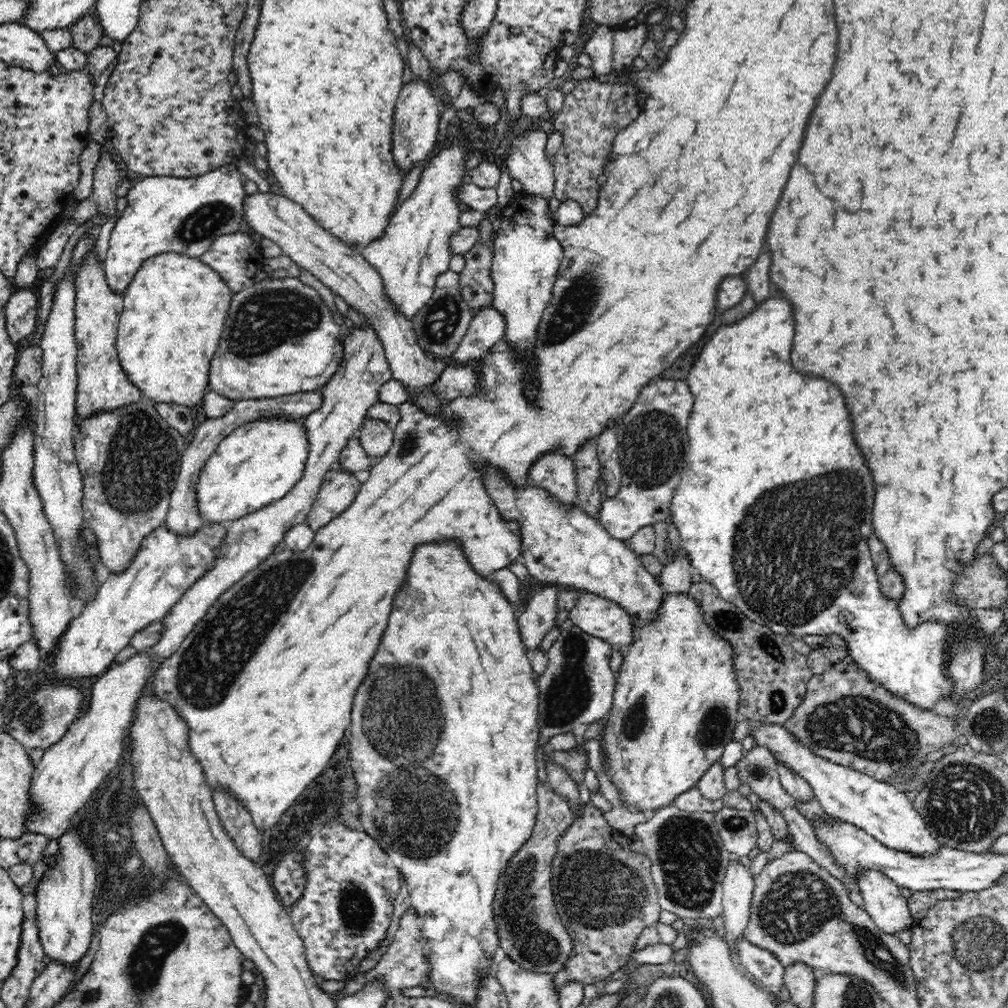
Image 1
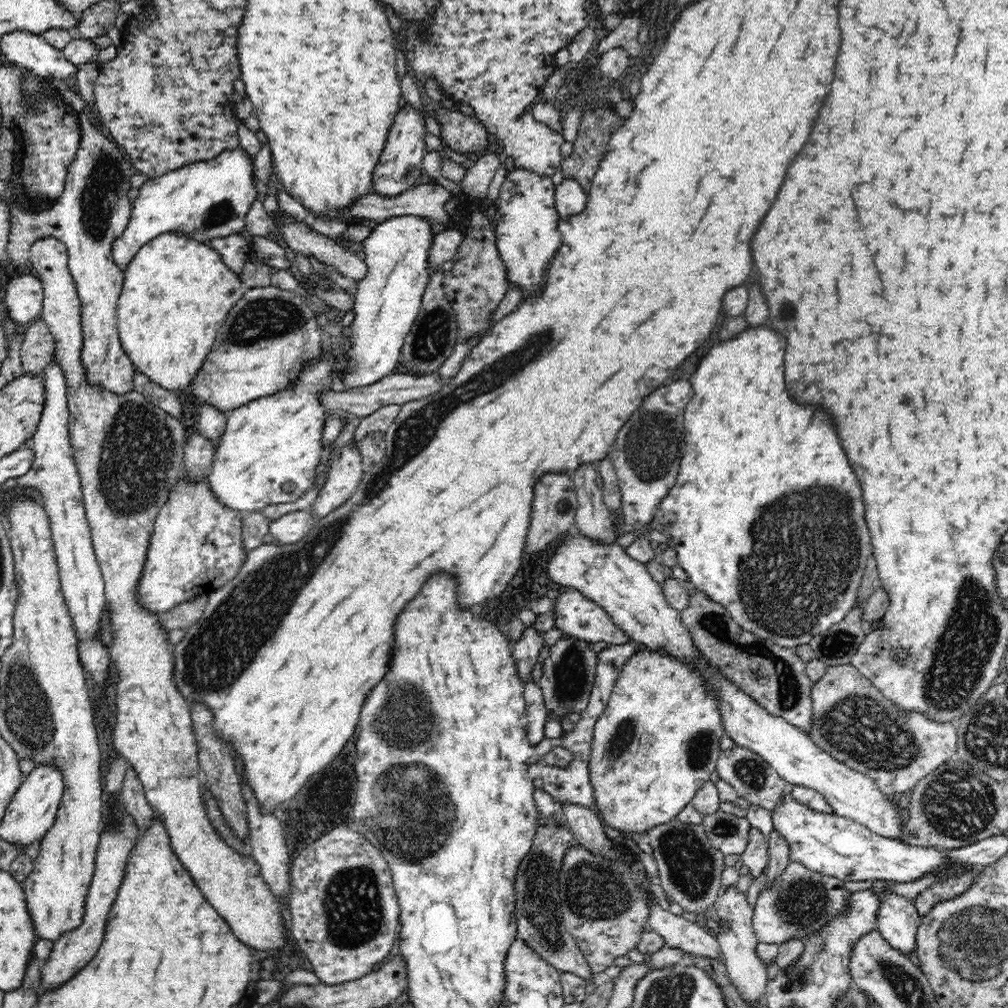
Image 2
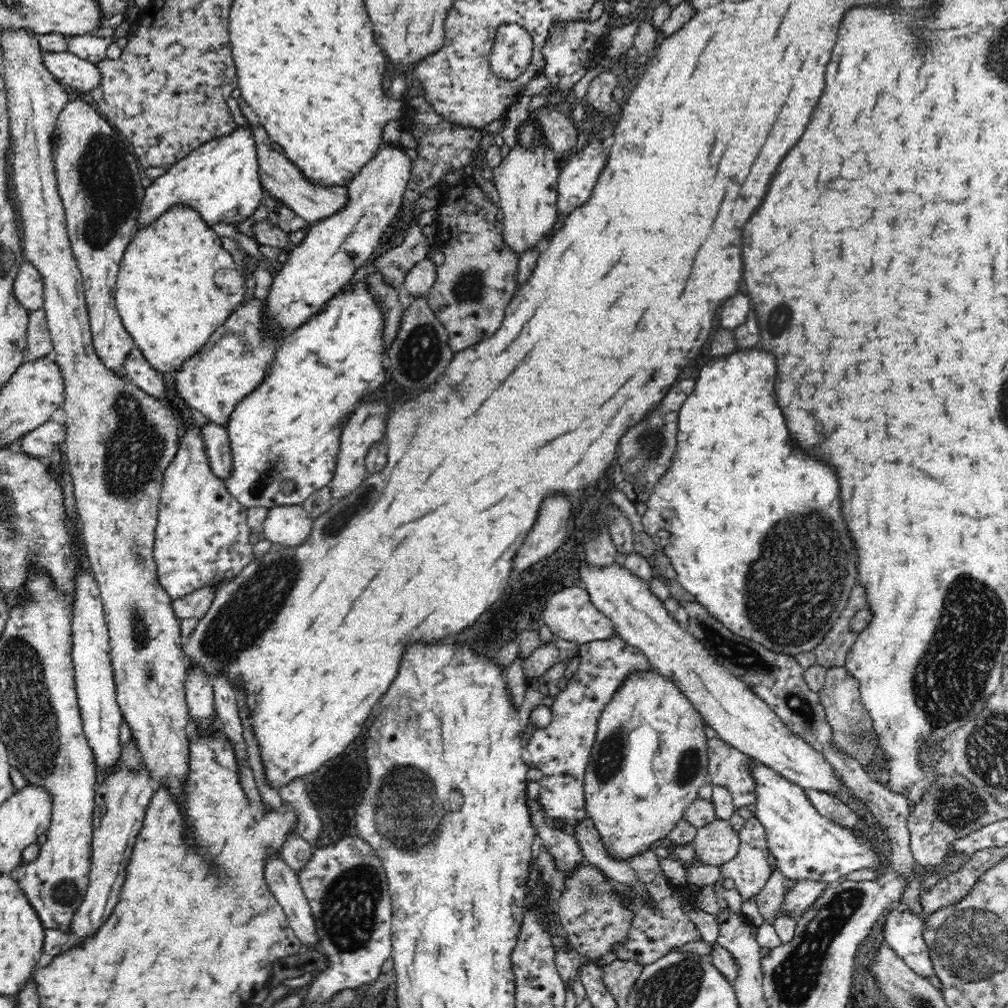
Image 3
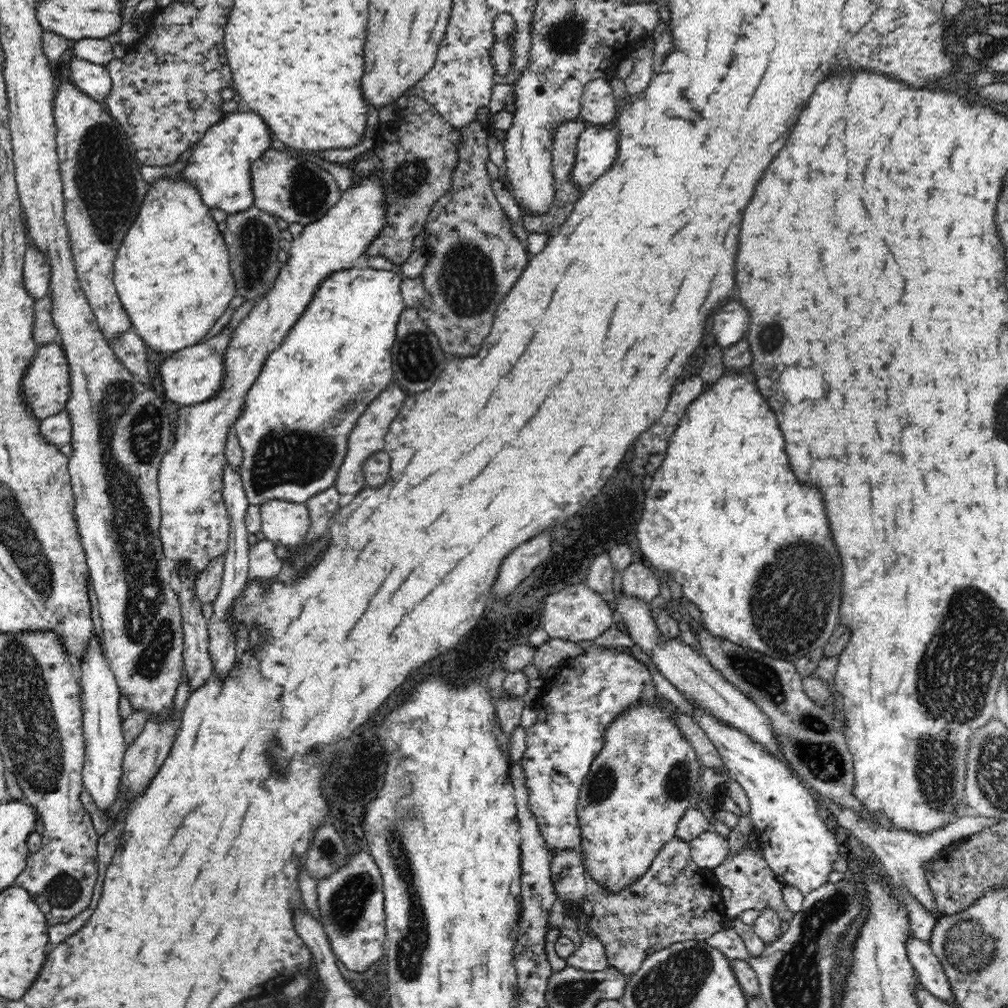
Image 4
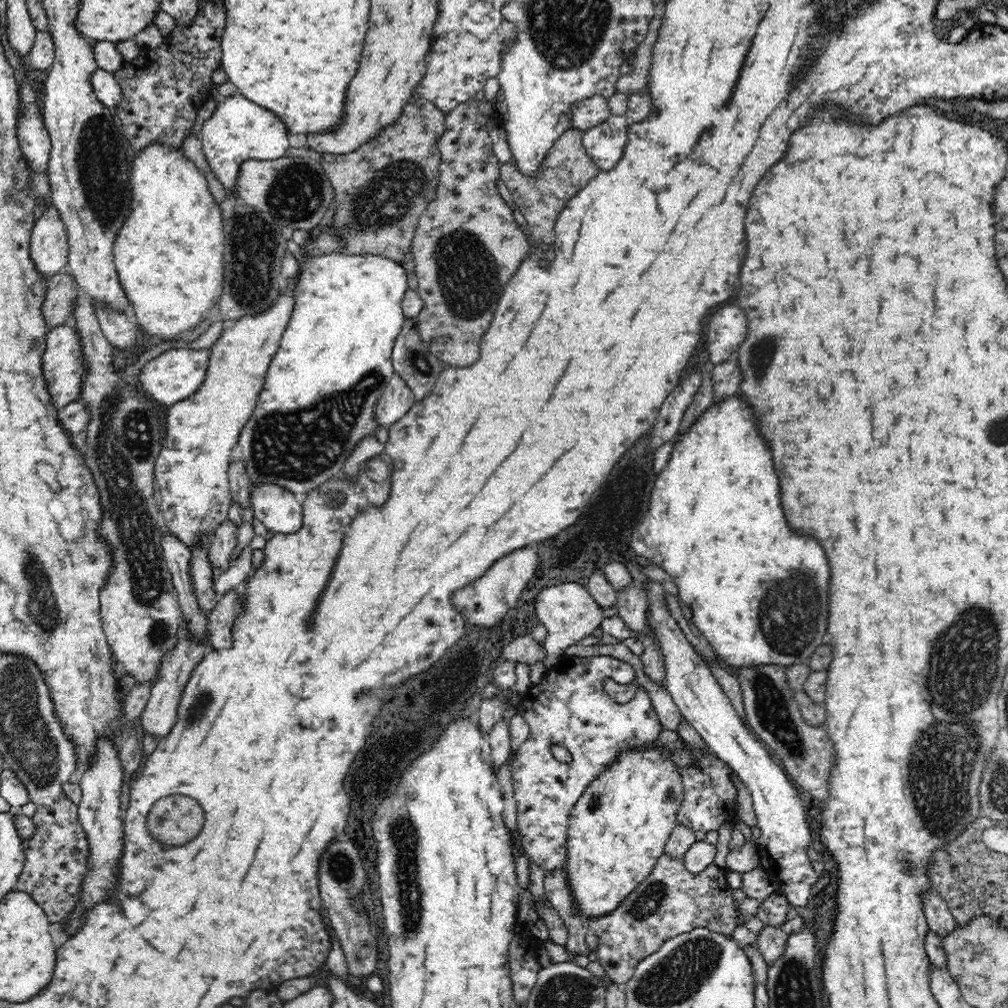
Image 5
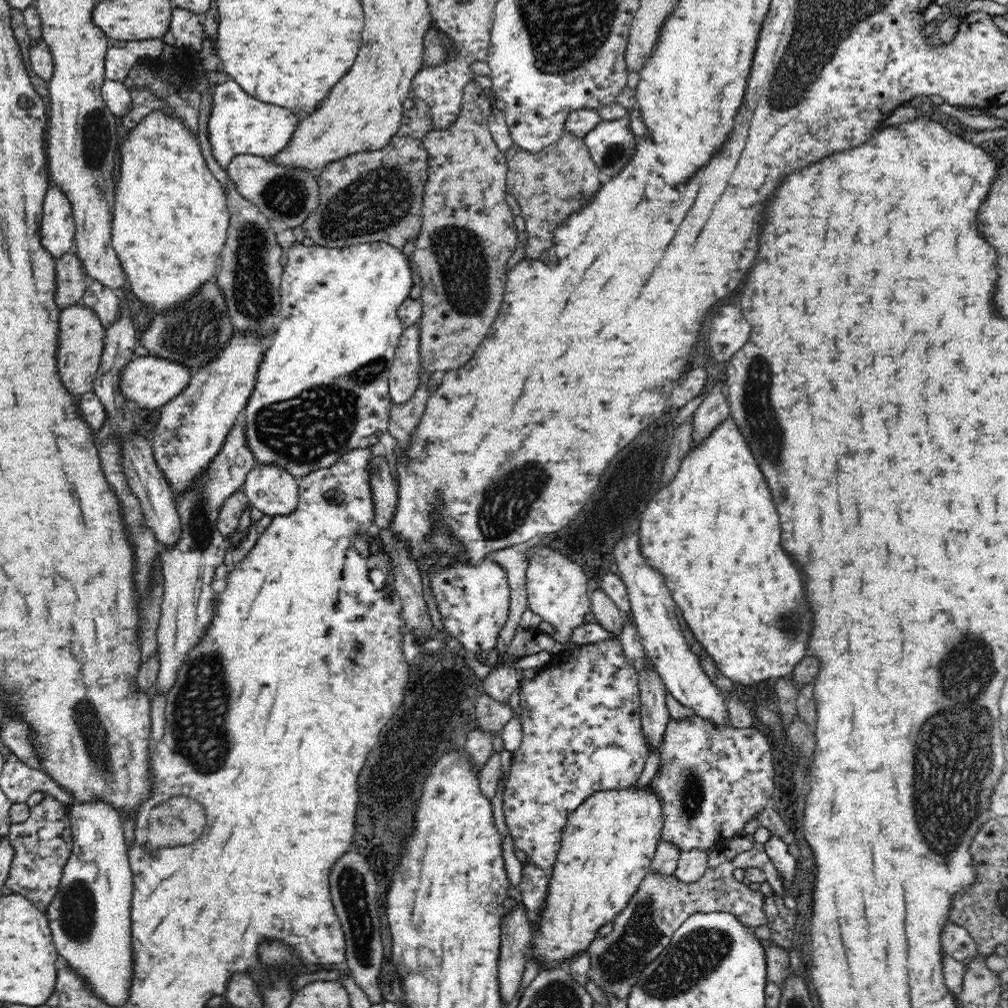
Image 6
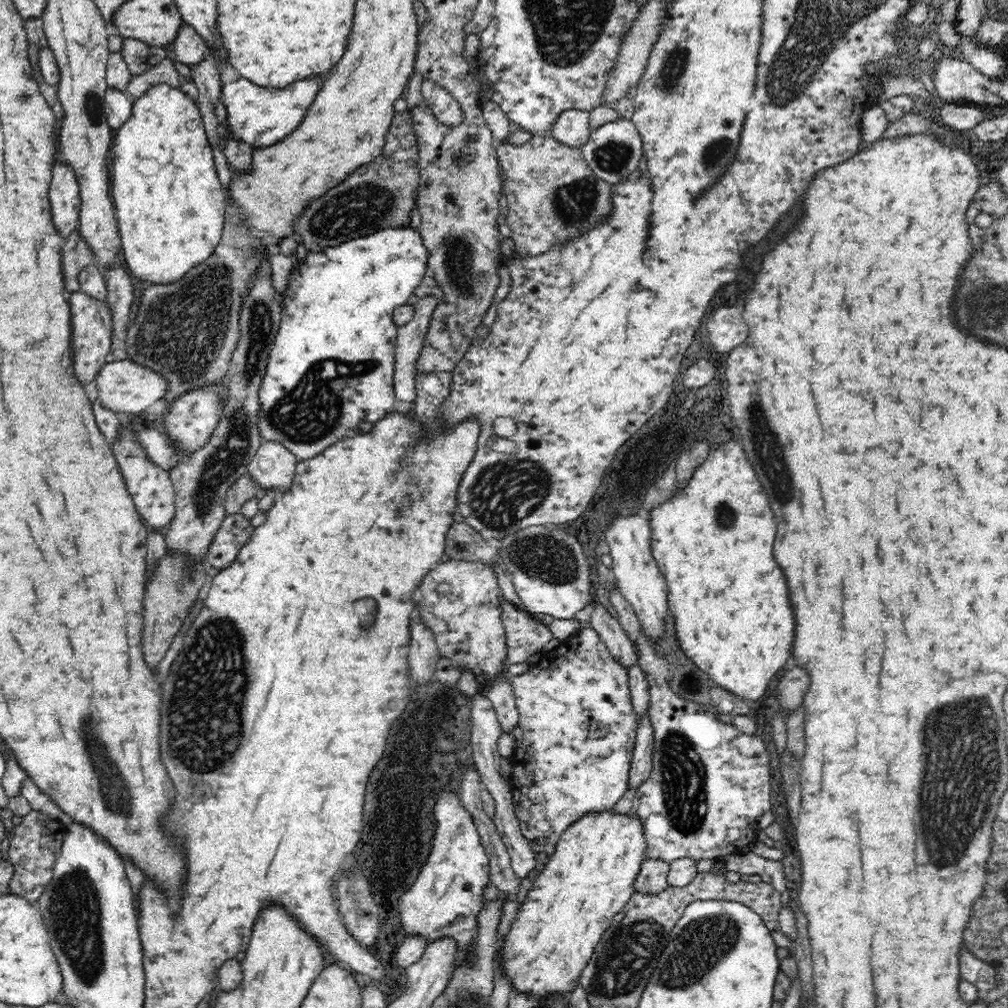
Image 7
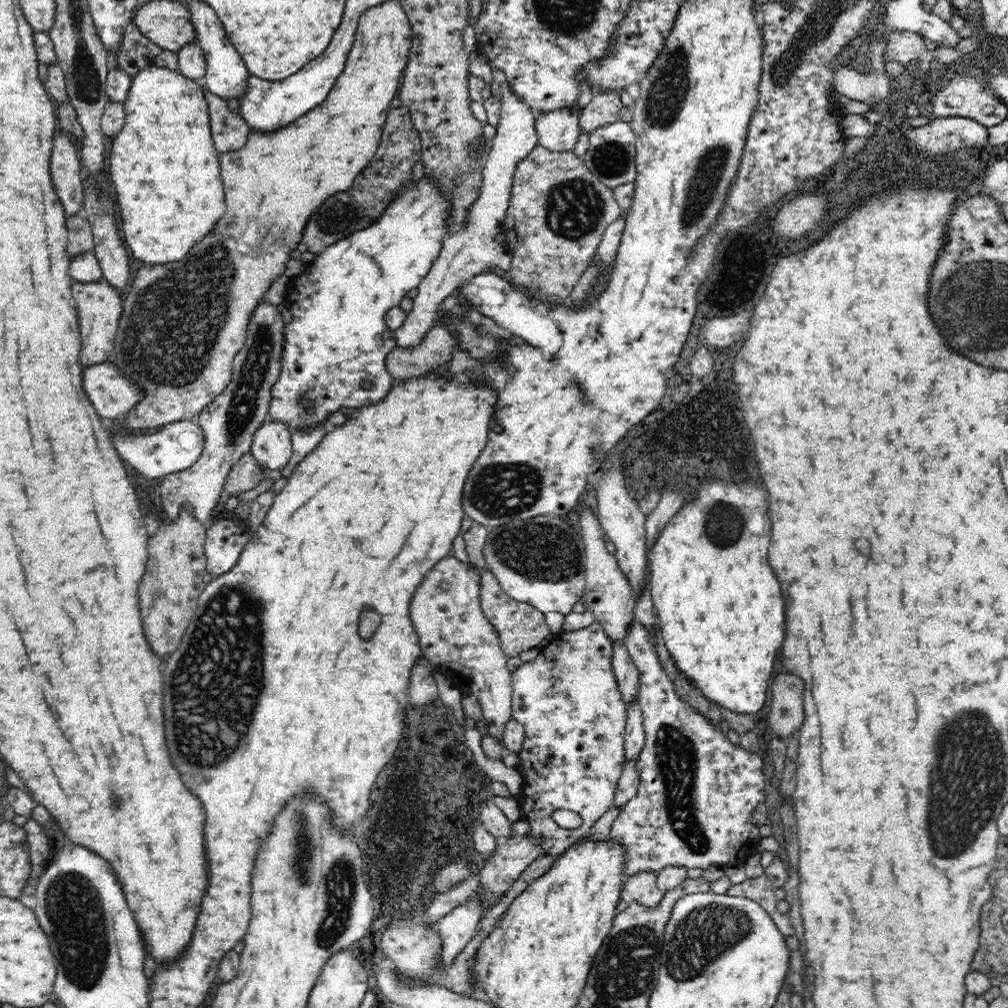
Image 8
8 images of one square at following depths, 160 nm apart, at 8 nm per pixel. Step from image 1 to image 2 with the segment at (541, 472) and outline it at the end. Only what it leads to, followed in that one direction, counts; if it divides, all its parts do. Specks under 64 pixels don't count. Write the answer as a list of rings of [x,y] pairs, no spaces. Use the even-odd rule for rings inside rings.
[[[566,473],[540,476],[540,482],[536,482],[536,486],[534,486],[530,528],[526,536],[525,549],[527,552],[544,550],[550,542],[554,542],[575,528],[575,512],[578,506],[577,493],[574,481],[570,476],[566,476]]]

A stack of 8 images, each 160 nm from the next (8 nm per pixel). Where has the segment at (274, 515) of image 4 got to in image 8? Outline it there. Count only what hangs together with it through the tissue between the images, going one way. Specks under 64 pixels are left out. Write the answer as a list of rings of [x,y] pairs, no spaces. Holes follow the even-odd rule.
[[[268,419],[255,432],[250,451],[259,467],[282,470],[293,452],[291,431],[283,422]]]

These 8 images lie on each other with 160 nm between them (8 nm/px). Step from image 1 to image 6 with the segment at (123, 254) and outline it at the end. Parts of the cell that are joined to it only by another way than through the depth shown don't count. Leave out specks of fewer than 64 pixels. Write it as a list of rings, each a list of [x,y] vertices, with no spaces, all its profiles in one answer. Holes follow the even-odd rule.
[[[226,81],[213,89],[213,107],[207,130],[212,155],[224,171],[237,155],[252,154],[266,160],[274,159],[288,147],[300,116],[287,108],[262,102],[244,92],[236,81]]]

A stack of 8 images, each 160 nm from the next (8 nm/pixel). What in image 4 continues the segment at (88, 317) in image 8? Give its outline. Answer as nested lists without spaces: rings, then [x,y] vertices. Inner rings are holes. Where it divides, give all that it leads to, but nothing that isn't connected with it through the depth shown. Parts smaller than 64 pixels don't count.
[[[52,342],[39,347],[31,364],[27,366],[21,384],[21,394],[32,415],[42,421],[65,409],[71,393],[70,384],[69,364],[65,352],[61,343]]]

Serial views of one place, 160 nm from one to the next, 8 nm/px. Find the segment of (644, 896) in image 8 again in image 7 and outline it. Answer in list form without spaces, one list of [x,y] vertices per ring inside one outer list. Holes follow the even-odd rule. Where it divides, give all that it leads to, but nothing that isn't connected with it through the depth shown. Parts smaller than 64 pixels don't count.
[[[646,858],[636,876],[634,889],[641,894],[660,894],[668,886],[666,880],[670,863],[662,859]]]

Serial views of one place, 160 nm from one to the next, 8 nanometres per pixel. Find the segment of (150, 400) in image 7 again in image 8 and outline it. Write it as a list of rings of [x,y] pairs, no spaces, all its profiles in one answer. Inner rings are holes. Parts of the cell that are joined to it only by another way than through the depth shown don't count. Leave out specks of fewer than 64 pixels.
[[[114,363],[83,367],[82,384],[88,399],[102,420],[111,421],[128,412],[142,400],[142,389],[124,378]]]

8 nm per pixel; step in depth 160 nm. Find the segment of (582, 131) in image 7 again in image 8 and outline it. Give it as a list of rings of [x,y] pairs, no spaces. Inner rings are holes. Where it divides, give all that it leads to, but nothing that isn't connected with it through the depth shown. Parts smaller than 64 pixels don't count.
[[[578,107],[553,110],[535,118],[538,146],[553,152],[571,151],[580,137],[580,109]]]

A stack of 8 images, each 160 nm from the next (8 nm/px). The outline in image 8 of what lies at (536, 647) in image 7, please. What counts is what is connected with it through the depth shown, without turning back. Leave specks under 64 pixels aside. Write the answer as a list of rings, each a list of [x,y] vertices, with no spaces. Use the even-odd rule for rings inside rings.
[[[476,570],[480,577],[478,588],[480,605],[486,619],[499,633],[503,652],[507,657],[519,657],[520,653],[536,648],[546,637],[552,634],[546,624],[545,614],[530,604],[518,602],[509,597],[500,586],[498,579],[492,572]]]

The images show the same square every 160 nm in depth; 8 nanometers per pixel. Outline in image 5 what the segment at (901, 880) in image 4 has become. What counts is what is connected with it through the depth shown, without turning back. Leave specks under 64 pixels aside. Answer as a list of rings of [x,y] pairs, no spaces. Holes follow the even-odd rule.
[[[935,890],[924,892],[922,902],[929,930],[934,931],[938,938],[944,938],[951,930],[958,926],[946,901]]]

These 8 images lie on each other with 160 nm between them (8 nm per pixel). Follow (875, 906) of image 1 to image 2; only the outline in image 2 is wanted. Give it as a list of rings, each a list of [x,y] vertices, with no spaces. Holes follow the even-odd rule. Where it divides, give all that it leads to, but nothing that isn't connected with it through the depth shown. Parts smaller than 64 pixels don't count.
[[[875,881],[871,888],[879,901],[877,929],[894,949],[908,955],[916,948],[915,936],[921,923],[920,913],[911,900],[891,892],[887,881]]]

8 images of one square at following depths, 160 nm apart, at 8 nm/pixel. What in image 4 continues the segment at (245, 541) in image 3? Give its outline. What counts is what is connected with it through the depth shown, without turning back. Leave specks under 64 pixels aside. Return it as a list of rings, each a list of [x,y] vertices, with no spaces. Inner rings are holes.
[[[374,174],[374,176],[370,176],[370,178],[364,178],[362,182],[358,182],[358,184],[353,184],[350,188],[346,189],[341,194],[341,200],[332,208],[329,208],[328,212],[326,212],[326,216],[322,216],[322,218],[316,220],[316,222],[311,222],[305,226],[305,229],[300,233],[299,236],[294,237],[293,241],[291,242],[292,246],[289,249],[289,256],[285,264],[281,265],[280,267],[280,274],[278,274],[276,278],[276,282],[274,282],[274,286],[268,290],[268,292],[260,299],[258,302],[252,307],[248,315],[243,318],[238,327],[234,329],[232,332],[232,338],[230,338],[230,342],[228,342],[228,346],[226,346],[226,352],[224,352],[224,378],[222,378],[222,386],[220,386],[220,390],[216,392],[216,396],[214,398],[210,398],[210,400],[206,400],[206,402],[200,402],[200,404],[194,404],[192,406],[181,406],[180,410],[178,411],[178,426],[176,429],[176,440],[172,445],[172,448],[168,449],[168,452],[162,456],[162,460],[160,462],[160,466],[158,468],[158,484],[159,484],[159,499],[161,504],[161,523],[159,528],[159,537],[161,543],[163,544],[163,551],[166,555],[166,558],[171,560],[174,563],[174,568],[176,568],[176,572],[178,572],[178,568],[185,564],[187,568],[191,568],[191,571],[196,574],[200,574],[200,572],[204,572],[204,568],[210,564],[210,560],[214,560],[214,558],[218,558],[218,556],[225,556],[225,553],[228,552],[228,532],[230,531],[230,517],[228,517],[228,509],[226,508],[224,499],[223,499],[223,468],[227,462],[227,458],[225,455],[225,446],[226,446],[226,439],[229,428],[233,426],[233,424],[240,418],[240,414],[242,414],[241,410],[244,406],[245,396],[247,395],[248,390],[251,389],[252,383],[258,378],[258,375],[261,373],[262,367],[266,362],[269,354],[272,354],[273,350],[276,350],[281,344],[285,336],[290,332],[290,329],[296,322],[298,322],[298,318],[304,314],[304,310],[308,308],[308,304],[312,302],[312,298],[314,298],[314,294],[316,294],[316,290],[320,287],[332,274],[340,273],[344,270],[351,270],[350,268],[354,268],[354,262],[368,250],[368,246],[378,238],[378,234],[384,230],[384,226],[386,226],[386,218],[387,218],[387,200],[386,195],[384,195],[384,187],[381,184],[381,176],[379,174]]]

